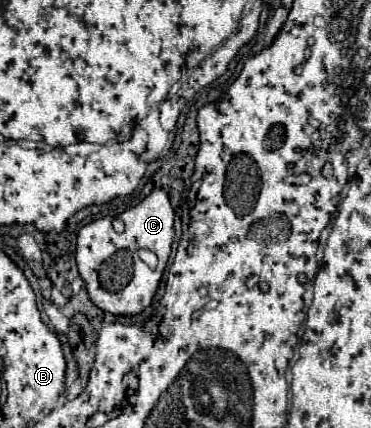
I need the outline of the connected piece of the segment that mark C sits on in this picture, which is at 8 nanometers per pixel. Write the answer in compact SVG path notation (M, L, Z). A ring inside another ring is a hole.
M154 189L140 205L117 216L124 222L124 233L116 233L112 227L113 217L92 221L78 231L76 263L80 277L84 279L90 301L112 315L138 315L154 299L164 267L170 257L174 241L174 209L164 189ZM138 249L150 249L158 257L158 267L152 271L138 257Z

